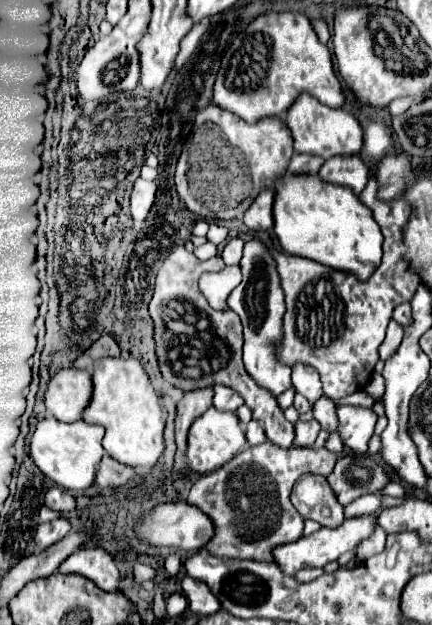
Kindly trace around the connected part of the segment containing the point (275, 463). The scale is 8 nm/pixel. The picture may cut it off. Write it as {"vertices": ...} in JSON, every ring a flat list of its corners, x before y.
{"vertices":[[264,442,242,450,234,460,220,470,200,476,190,488,188,502,202,508,216,524,226,532,226,544,208,544,206,548,214,556,228,556,238,560,266,560,272,562,270,550,280,544,296,542,304,530,304,518,290,502,290,490,294,482,306,474,330,474,334,470,336,456,326,448,280,448]]}

